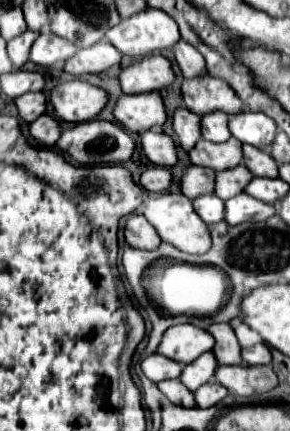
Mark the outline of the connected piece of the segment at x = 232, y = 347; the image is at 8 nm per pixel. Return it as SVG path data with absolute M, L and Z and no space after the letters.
M214 323L208 327L208 333L216 339L212 353L220 365L238 365L242 363L240 345L234 335L234 329L228 323Z

